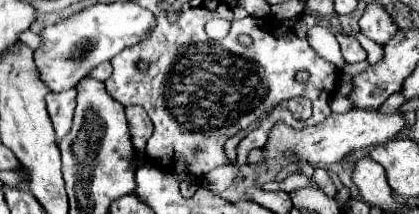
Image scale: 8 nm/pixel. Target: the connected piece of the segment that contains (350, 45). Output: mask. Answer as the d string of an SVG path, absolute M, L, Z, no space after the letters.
M335 32L339 44L341 44L341 54L343 58L351 60L351 62L363 62L367 58L367 52L361 48L361 44L357 42L355 36L343 34L343 32Z

